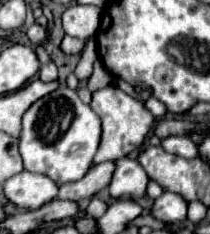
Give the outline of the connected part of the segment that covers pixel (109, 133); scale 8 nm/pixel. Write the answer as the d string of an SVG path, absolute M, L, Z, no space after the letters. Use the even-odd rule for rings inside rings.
M104 87L100 91L96 91L92 95L92 103L90 107L96 111L96 115L102 119L102 141L98 147L98 153L94 157L94 165L96 163L104 163L104 161L116 161L120 157L126 157L130 151L134 151L136 147L142 145L144 137L148 135L148 131L154 125L154 117L152 113L144 107L142 101L132 99L130 95L126 95L122 89L118 87Z

